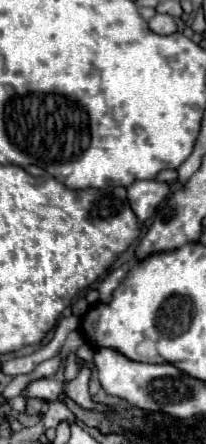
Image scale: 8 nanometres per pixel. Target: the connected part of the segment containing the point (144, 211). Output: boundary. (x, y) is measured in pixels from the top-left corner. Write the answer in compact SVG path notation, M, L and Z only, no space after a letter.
M153 179L135 181L133 185L127 187L127 199L129 199L129 205L131 205L133 213L137 215L139 223L147 221L153 215L153 211L165 199L167 193L169 193L169 185L153 181Z

